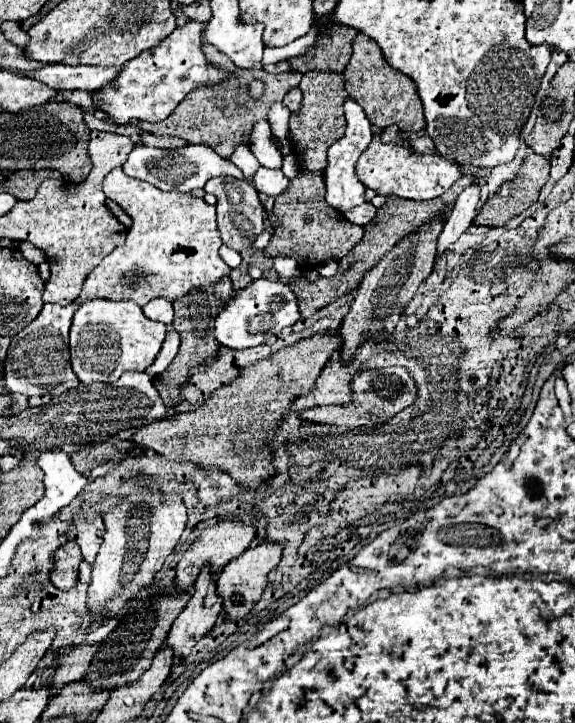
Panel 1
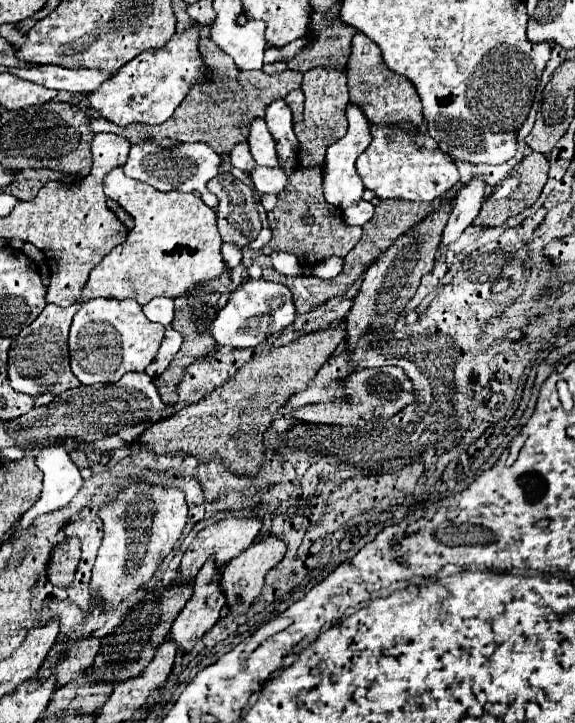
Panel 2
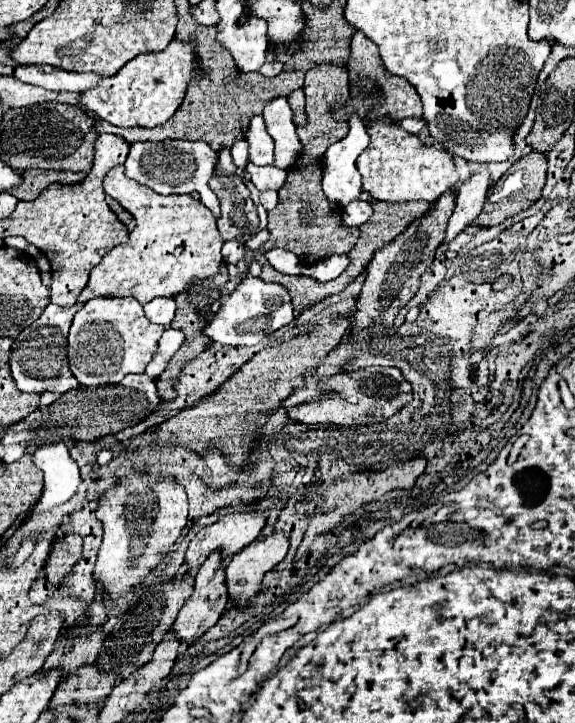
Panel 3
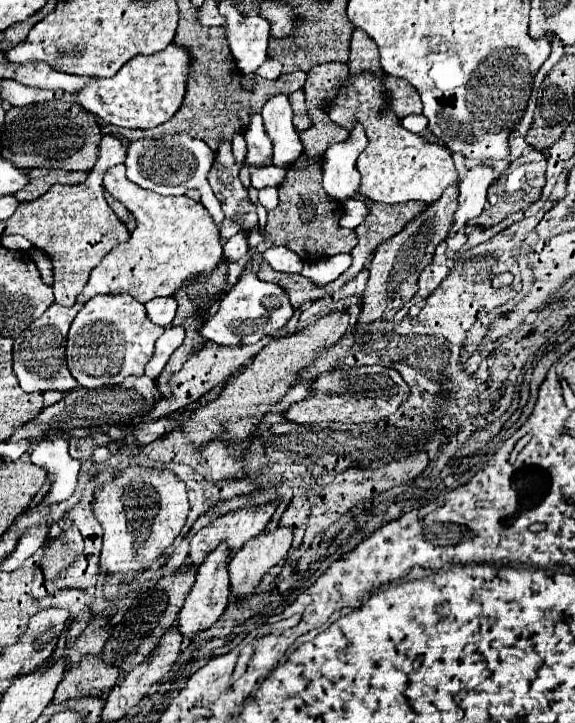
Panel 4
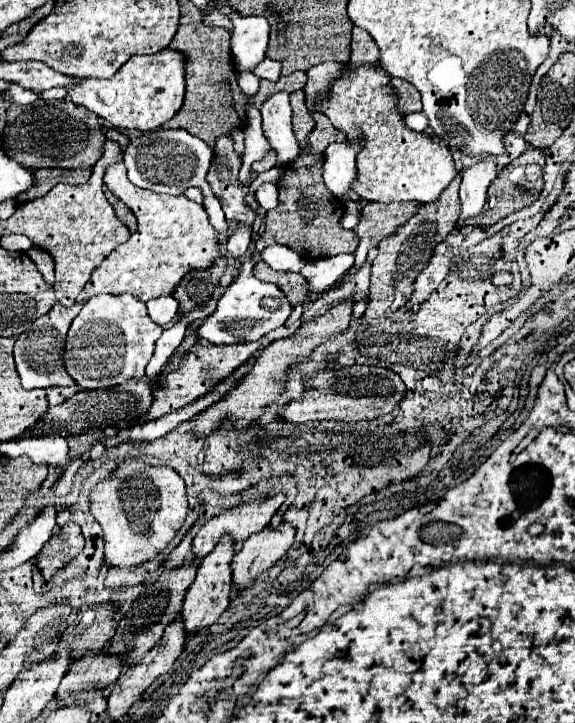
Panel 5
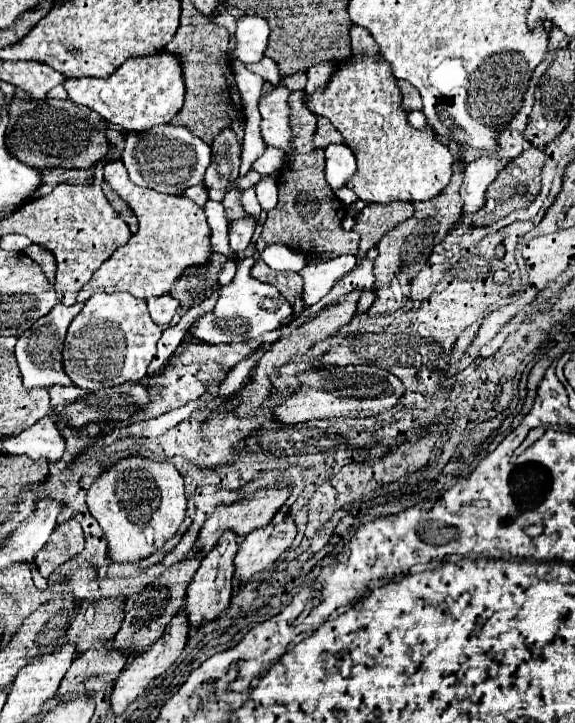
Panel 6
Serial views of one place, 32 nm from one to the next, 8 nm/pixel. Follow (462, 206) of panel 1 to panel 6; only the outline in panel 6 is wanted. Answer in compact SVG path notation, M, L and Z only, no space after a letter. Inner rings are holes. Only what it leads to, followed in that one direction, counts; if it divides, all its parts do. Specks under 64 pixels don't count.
M484 154L466 166L464 182L460 194L464 198L464 214L474 214L484 206L484 192L494 182L500 170L500 160L496 154Z

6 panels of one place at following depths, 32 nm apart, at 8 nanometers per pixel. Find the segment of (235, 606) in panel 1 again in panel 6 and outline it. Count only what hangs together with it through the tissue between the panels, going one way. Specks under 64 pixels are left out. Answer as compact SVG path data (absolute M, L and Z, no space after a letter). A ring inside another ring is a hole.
M290 516L282 522L266 524L242 538L236 554L236 580L244 582L256 572L272 566L296 538L296 524Z

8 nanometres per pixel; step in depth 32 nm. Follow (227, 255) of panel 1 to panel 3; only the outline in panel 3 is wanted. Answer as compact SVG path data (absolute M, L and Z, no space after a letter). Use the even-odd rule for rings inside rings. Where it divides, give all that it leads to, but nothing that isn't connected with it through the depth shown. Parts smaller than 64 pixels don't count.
M230 240L222 248L226 264L236 264L244 256L244 252L246 252L246 244L242 244L240 240Z

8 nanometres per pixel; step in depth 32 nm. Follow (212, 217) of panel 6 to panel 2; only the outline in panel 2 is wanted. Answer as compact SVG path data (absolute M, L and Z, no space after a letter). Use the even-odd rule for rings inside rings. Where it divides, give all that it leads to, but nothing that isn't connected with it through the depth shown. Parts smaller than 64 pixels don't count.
M150 142L134 144L130 148L128 160L124 164L124 172L134 180L150 184L158 192L172 192L172 190L192 192L192 190L198 190L202 194L202 200L210 208L216 210L216 206L218 206L218 198L206 188L206 184L210 178L220 174L220 156L204 142L196 142L196 144L178 142L178 144L172 144L168 148L162 148L158 144L150 144Z

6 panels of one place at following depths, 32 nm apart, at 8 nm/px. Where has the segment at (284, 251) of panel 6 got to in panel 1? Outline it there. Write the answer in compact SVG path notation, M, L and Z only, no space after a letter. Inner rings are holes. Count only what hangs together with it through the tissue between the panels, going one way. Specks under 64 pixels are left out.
M276 256L272 260L274 260L274 268L280 274L280 280L278 282L270 282L266 278L252 280L246 288L238 290L228 300L228 304L216 316L216 322L214 322L214 336L216 336L218 344L234 348L234 350L260 346L260 344L268 342L270 338L278 336L282 332L282 328L296 324L296 320L300 318L296 296L288 288L288 280L302 276L302 270L292 256Z

